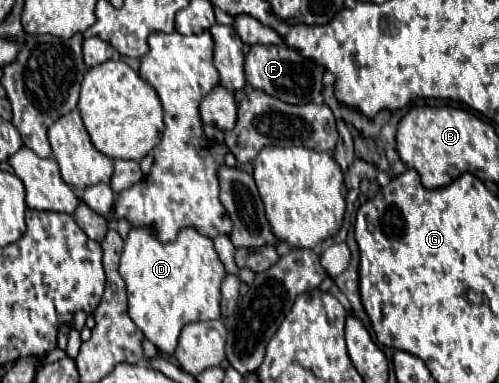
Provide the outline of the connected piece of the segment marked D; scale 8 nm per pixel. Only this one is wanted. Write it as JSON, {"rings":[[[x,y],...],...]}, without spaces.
{"rings":[[[132,229],[124,241],[124,251],[120,259],[120,275],[128,289],[128,315],[144,337],[154,343],[162,353],[174,355],[178,347],[178,337],[184,325],[194,321],[220,319],[220,283],[226,275],[222,261],[218,259],[212,239],[196,233],[196,229],[182,229],[174,243],[160,243],[152,233],[144,229]]]}

